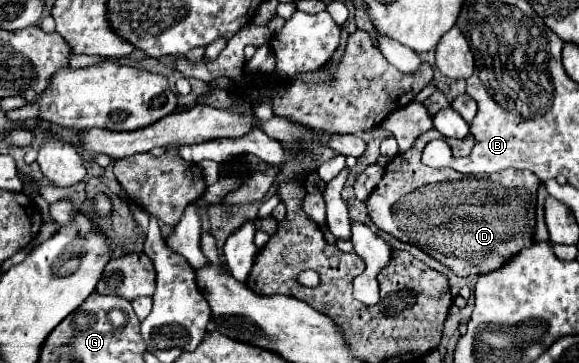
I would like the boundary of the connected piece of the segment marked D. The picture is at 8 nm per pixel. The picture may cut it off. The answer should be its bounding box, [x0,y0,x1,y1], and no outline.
[366,129,540,277]

